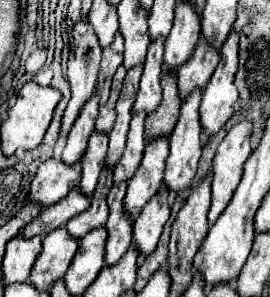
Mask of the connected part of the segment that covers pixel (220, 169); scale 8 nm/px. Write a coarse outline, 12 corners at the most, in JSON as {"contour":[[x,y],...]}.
{"contour":[[237,122],[213,158],[209,226],[225,210],[251,154],[253,124]]}

